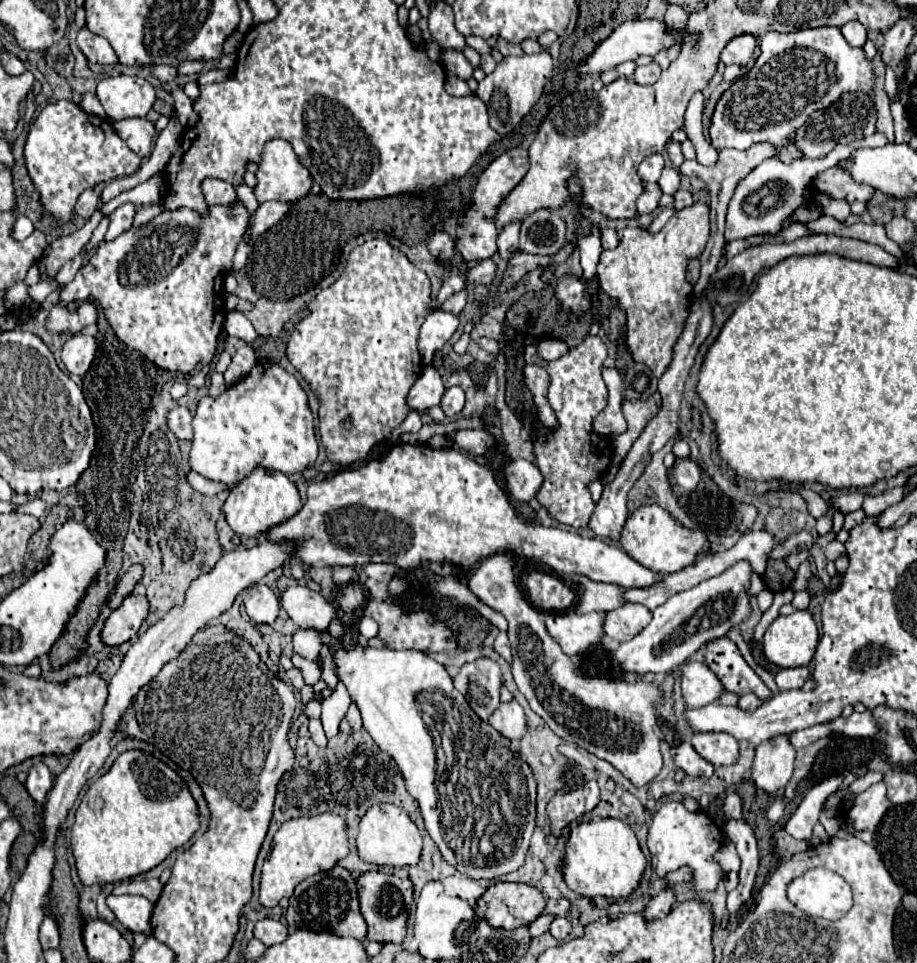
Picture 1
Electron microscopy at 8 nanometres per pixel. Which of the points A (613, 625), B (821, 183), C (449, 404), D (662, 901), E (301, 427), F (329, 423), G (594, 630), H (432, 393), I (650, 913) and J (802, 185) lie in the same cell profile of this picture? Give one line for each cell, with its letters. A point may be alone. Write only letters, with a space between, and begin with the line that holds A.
A
B
C
D I
E
F
G
H
J

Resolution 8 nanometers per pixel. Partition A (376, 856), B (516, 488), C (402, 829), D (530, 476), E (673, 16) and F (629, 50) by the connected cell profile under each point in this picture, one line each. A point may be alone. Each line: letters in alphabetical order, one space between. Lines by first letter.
A C
B D
E
F

